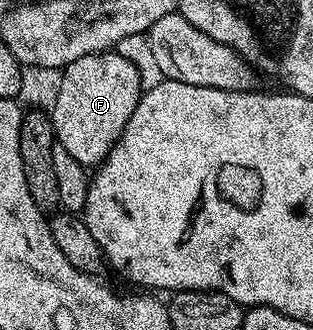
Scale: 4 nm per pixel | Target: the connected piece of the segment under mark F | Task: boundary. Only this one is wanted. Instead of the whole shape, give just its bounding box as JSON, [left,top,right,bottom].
[49,51,144,167]

